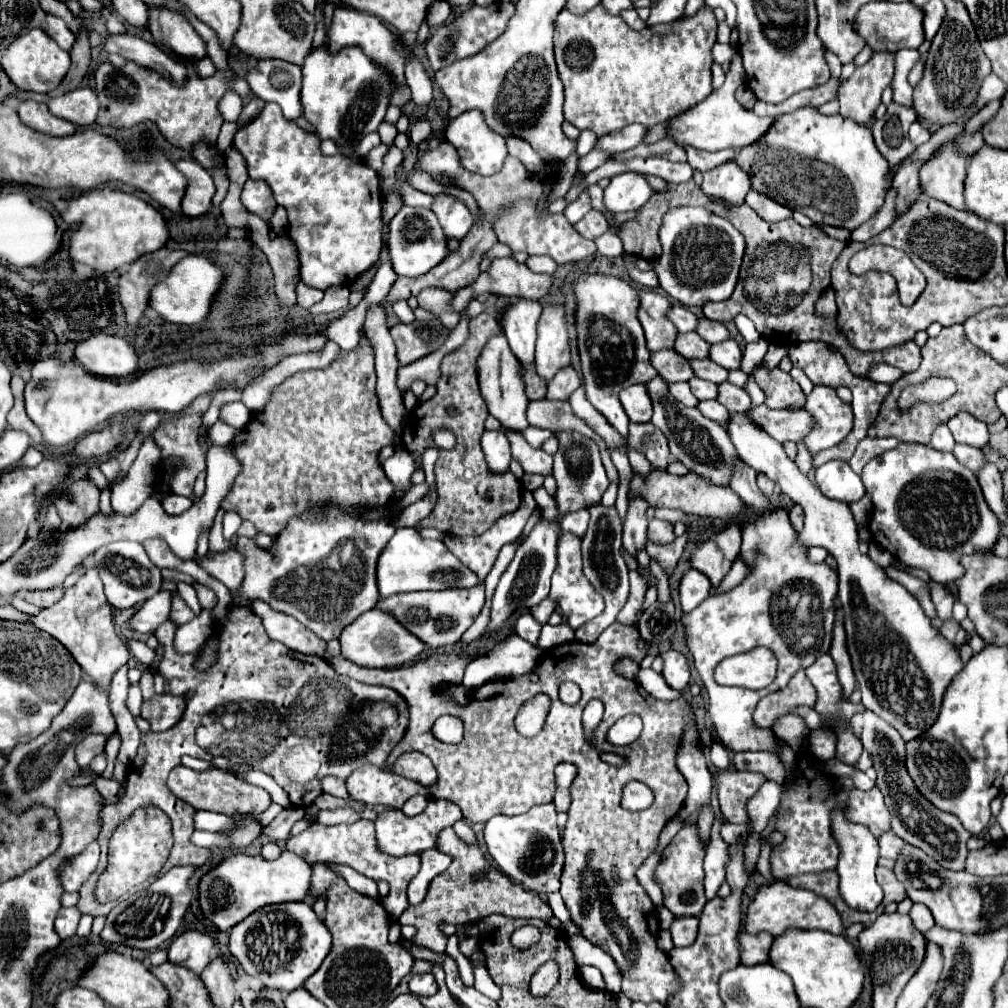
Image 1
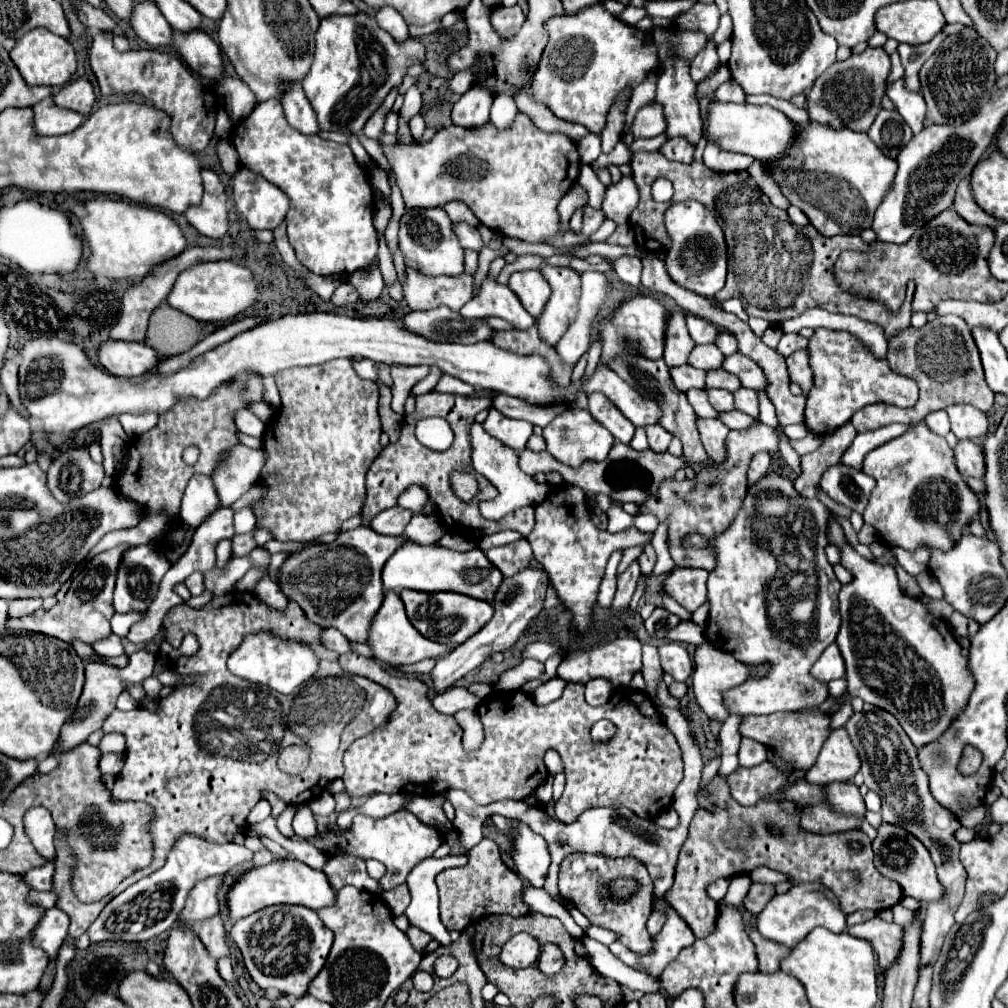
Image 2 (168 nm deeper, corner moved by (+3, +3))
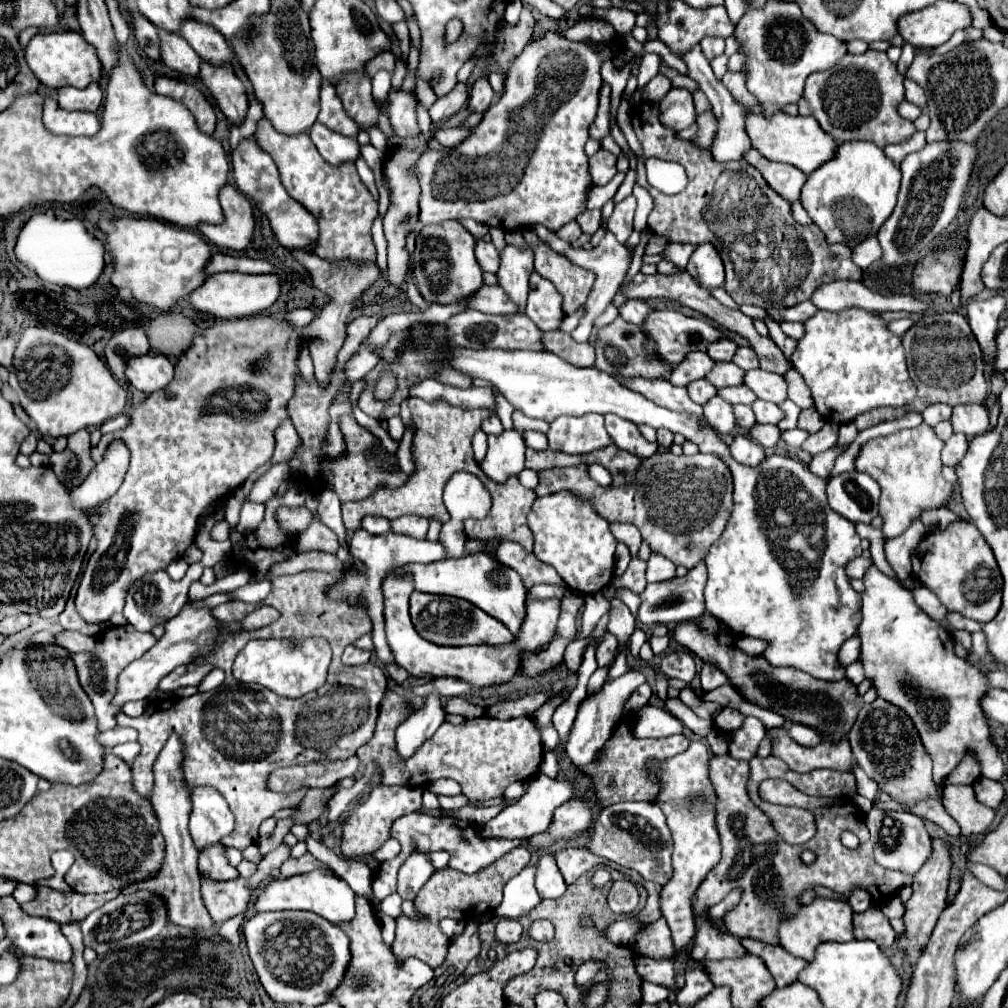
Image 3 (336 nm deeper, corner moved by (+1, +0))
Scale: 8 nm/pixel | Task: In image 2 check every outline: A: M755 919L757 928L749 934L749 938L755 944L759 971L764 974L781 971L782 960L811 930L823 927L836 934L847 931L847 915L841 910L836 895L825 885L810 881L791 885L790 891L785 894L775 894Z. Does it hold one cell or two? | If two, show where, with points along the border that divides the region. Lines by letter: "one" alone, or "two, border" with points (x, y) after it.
A: two, border (755, 930), (768, 939), (781, 943), (790, 949)

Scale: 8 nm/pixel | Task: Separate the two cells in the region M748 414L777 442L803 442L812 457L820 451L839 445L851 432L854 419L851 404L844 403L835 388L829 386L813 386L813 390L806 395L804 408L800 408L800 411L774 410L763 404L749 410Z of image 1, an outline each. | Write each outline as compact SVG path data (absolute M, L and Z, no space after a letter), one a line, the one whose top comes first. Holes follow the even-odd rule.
M813 386L813 390L809 395L806 395L804 409L811 412L816 422L812 431L802 440L805 448L812 457L820 453L820 451L839 445L853 428L854 417L851 404L844 403L835 392L835 388L829 386Z
M763 404L756 409L749 410L752 416L777 442L784 444L786 441L802 442L805 436L812 431L815 420L807 409L800 408L800 411L774 410Z

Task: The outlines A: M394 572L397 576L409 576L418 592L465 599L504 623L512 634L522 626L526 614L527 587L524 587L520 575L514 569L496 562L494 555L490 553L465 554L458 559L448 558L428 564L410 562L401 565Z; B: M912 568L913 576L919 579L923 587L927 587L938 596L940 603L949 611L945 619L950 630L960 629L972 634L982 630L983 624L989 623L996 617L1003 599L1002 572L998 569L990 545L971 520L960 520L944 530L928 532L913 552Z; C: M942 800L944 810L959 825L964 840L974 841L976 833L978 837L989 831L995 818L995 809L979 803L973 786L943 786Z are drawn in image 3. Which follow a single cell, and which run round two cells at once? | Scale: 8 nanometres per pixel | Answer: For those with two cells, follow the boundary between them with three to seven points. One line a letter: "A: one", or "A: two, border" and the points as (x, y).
A: one
B: two, border (949, 612), (952, 610), (960, 612), (968, 618), (983, 623)
C: one

